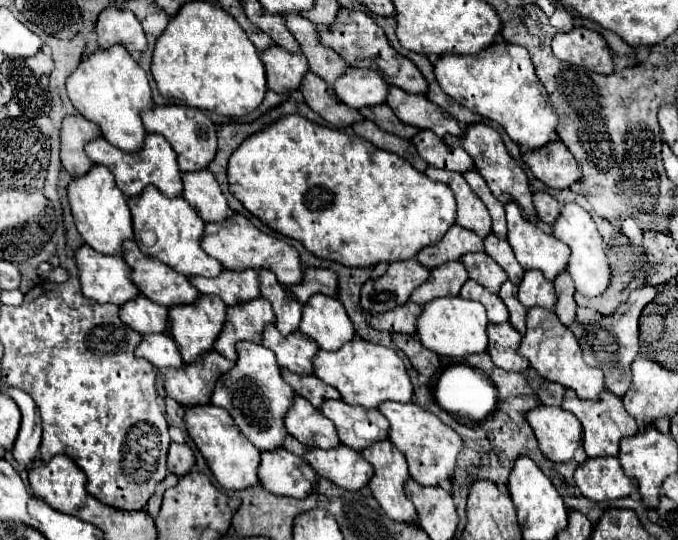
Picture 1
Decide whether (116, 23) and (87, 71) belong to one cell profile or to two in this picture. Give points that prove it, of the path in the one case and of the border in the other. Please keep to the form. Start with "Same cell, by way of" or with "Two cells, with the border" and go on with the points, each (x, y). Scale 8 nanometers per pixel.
Two cells, with the border (100, 48), (107, 50), (113, 48), (113, 45), (119, 44), (125, 47), (125, 49), (132, 56), (136, 57)

